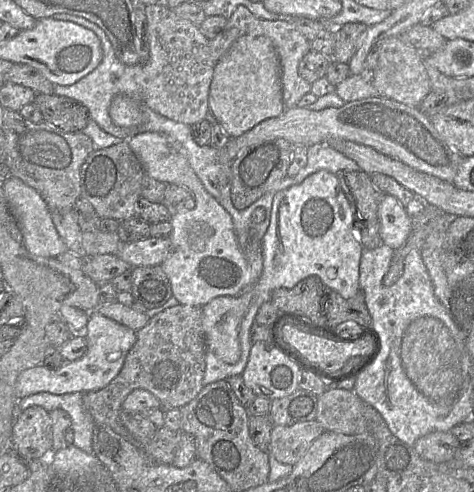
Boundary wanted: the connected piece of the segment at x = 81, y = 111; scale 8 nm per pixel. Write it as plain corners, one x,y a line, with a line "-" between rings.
37,93
34,101
43,120
66,132
82,131
89,119
88,109
75,99
52,94

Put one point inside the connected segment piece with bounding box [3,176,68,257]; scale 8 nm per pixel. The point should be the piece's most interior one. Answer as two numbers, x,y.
40,237

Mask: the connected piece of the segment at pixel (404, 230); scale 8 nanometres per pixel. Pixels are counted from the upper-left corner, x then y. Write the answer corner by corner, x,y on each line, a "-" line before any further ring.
382,194
378,215
382,243
393,249
403,246
412,230
412,217
408,209
396,197

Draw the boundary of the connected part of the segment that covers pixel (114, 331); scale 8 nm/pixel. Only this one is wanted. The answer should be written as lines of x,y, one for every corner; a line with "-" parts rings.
97,310
89,313
85,330
87,350
81,358
65,362
59,368
38,365
19,374
15,383
15,393
18,400
39,392
66,394
95,391
107,386
117,376
129,350
136,342
136,331
101,315

